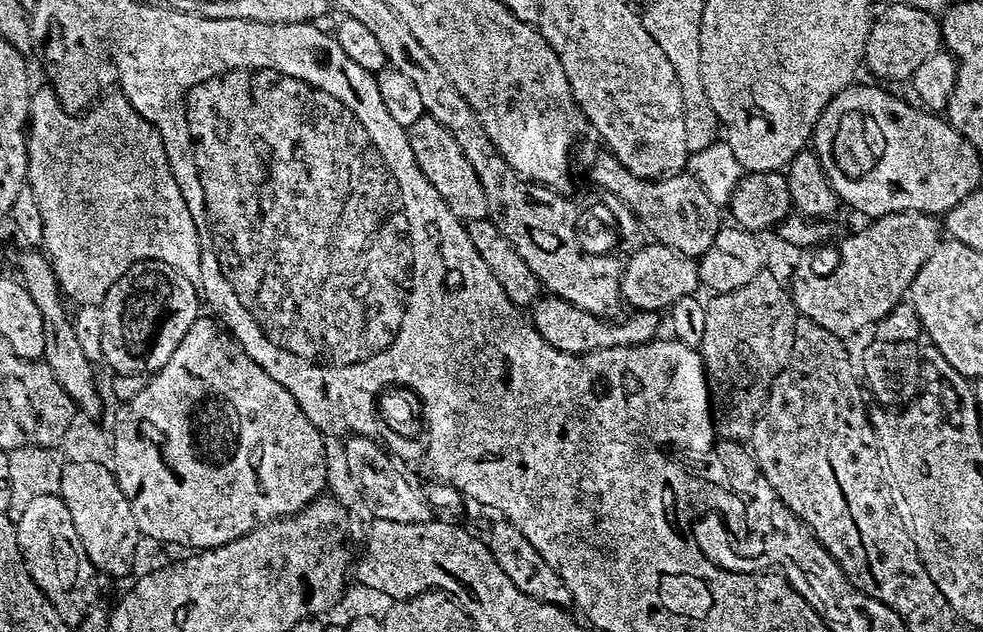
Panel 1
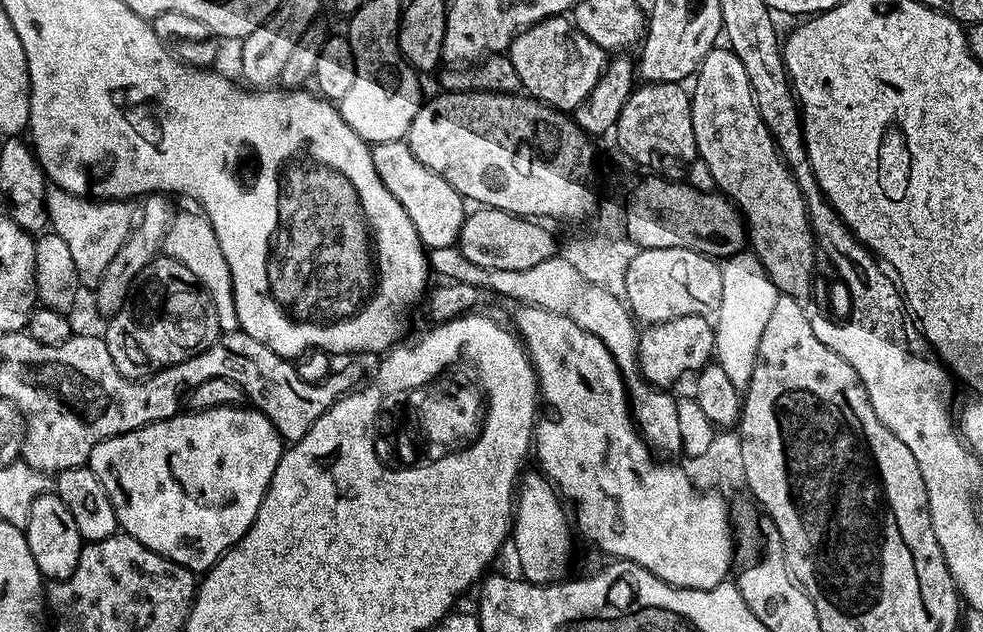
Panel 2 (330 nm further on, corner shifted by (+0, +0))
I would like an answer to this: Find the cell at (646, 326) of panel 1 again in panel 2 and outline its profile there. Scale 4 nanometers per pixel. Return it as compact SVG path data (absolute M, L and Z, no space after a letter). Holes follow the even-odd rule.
M687 315L669 322L647 325L636 342L641 379L658 390L666 390L673 387L684 372L697 372L711 361L716 345L715 327L705 315Z

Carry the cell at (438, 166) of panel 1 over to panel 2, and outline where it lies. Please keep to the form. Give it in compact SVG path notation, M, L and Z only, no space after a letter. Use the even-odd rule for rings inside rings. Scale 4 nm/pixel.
M407 139L373 144L371 150L374 170L378 170L382 186L386 186L386 190L398 198L410 222L414 222L418 238L424 243L425 249L456 244L466 215L466 201L458 194L458 190L454 190L454 186L450 186L442 174L434 174L434 170L422 166L422 162L414 158L414 150L410 150Z

